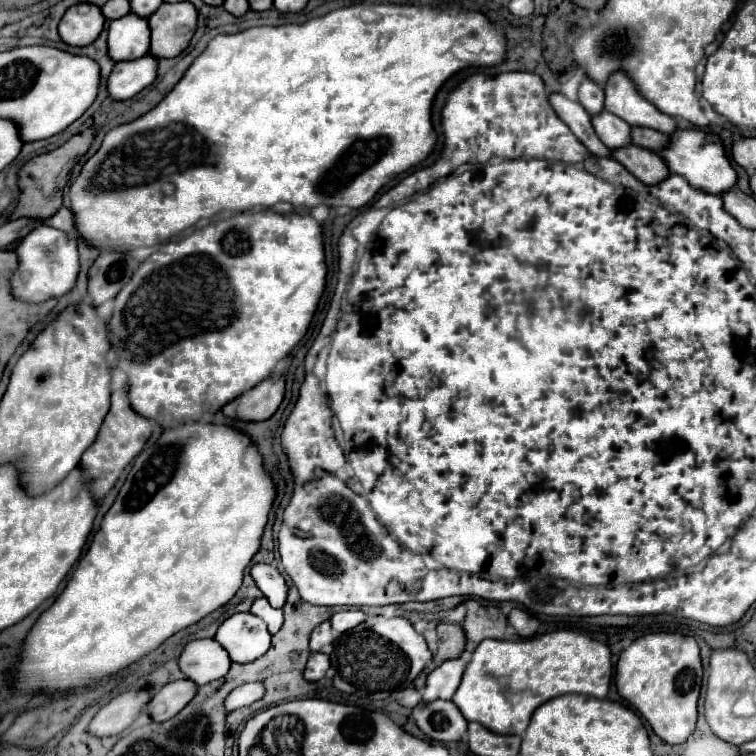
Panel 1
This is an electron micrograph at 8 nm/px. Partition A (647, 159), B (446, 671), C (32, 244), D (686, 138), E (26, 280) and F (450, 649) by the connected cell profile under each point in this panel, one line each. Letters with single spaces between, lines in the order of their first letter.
A
B
C E
D
F

